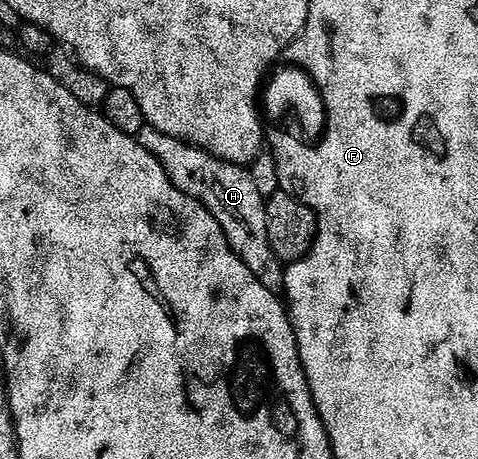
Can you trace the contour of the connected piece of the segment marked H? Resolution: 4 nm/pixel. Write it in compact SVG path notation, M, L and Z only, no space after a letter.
M149 125L136 137L136 143L137 146L148 149L149 155L156 157L160 170L168 173L176 189L200 201L214 214L228 237L230 247L240 257L240 261L252 269L256 281L260 281L260 285L269 291L285 292L286 267L270 244L267 200L256 189L251 172L245 166L225 163L223 159L193 147L190 143L168 137L168 133L160 133L160 129Z

